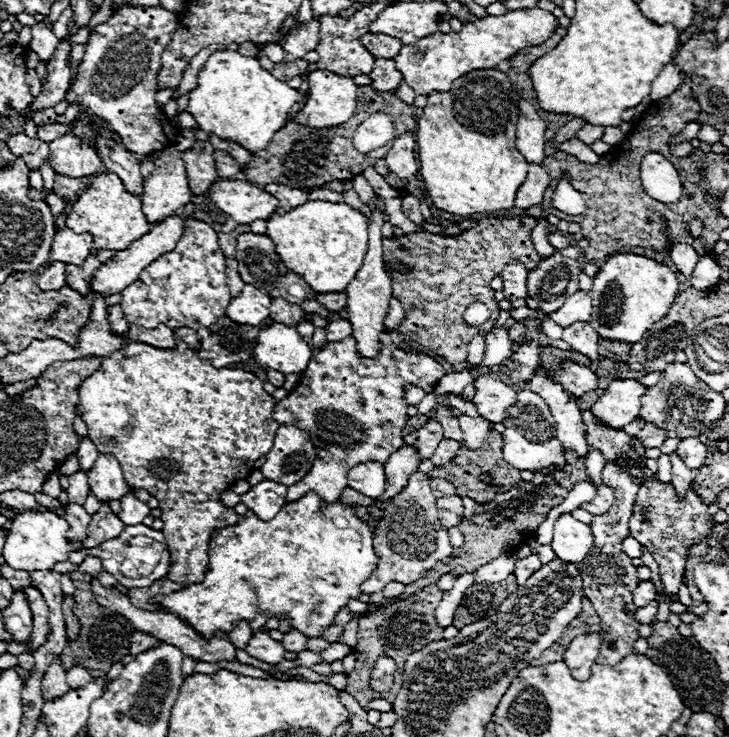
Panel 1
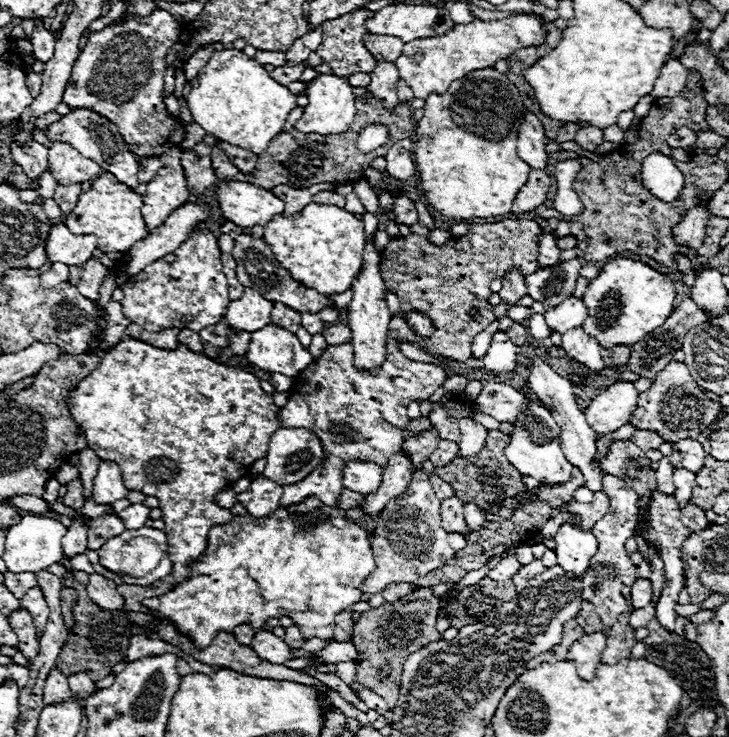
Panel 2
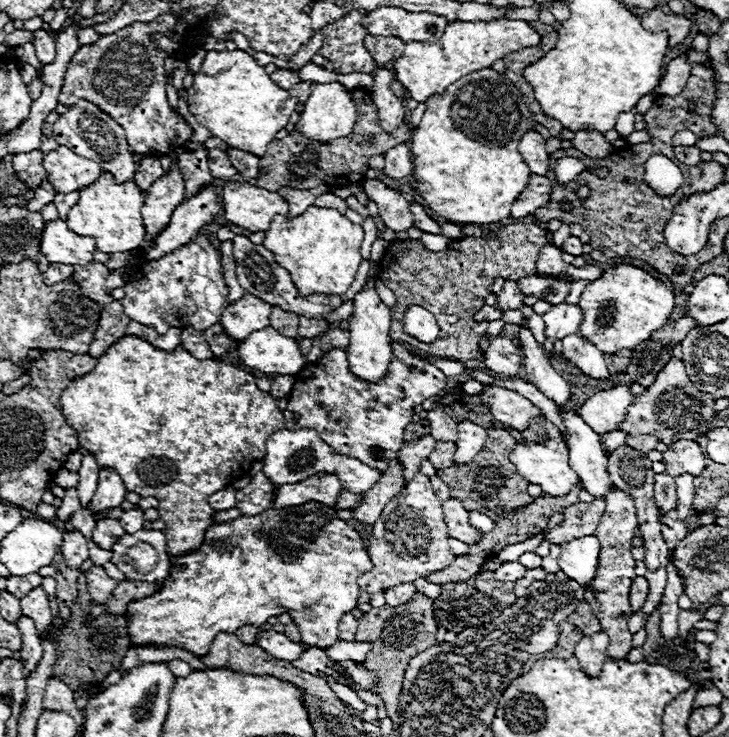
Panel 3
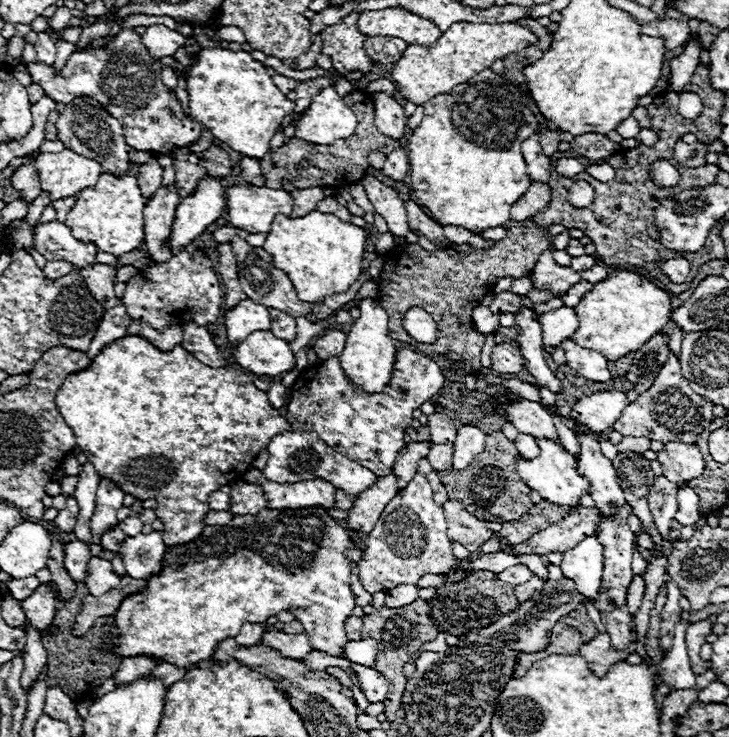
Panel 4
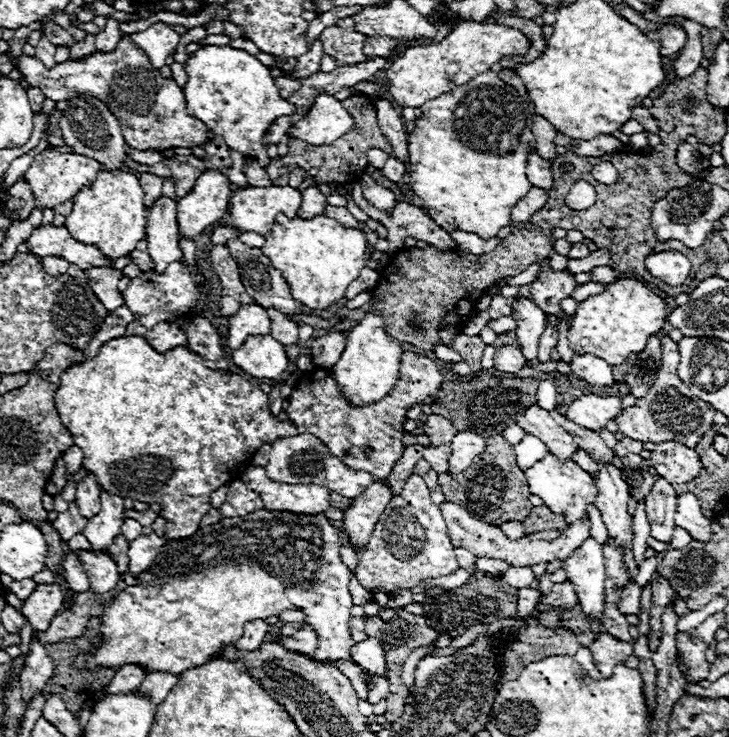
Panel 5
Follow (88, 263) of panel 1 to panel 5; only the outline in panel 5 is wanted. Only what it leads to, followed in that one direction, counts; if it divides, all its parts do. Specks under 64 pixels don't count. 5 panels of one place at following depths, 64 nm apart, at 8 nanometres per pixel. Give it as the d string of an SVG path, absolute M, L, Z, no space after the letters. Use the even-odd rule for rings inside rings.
M94 266L94 268L88 268L84 272L86 272L90 288L98 296L98 300L106 306L106 310L114 310L114 308L118 308L118 306L124 304L122 294L116 288L116 284L118 284L118 280L122 276L120 270L106 268L106 266L102 266L102 268Z

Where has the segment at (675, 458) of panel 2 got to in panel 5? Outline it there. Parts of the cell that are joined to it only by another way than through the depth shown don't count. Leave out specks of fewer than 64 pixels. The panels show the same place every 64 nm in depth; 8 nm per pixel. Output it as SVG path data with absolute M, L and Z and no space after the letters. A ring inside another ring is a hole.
M660 442L652 450L650 458L652 466L656 472L668 480L670 484L680 484L680 482L690 482L700 476L702 462L700 456L694 448L688 448L678 442Z

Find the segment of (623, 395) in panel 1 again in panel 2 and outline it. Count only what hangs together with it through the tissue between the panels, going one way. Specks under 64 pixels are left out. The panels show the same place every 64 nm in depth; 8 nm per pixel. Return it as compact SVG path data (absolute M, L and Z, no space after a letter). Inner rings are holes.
M614 382L602 394L598 394L584 410L590 428L596 434L610 434L630 422L636 408L638 390L634 382Z

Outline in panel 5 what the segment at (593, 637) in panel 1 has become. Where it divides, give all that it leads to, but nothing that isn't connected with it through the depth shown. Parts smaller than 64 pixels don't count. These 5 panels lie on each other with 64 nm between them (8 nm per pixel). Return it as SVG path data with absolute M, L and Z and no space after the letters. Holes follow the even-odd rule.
M598 634L598 638L588 646L592 652L592 660L596 668L602 672L604 678L612 676L614 666L624 664L628 656L633 655L633 644L630 642L618 642L610 634Z

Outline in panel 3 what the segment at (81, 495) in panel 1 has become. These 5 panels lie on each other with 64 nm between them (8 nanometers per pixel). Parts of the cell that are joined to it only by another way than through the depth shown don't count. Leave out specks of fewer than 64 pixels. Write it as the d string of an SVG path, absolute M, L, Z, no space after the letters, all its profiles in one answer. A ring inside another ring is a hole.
M68 488L68 490L66 490L66 496L62 498L62 506L58 508L58 518L60 518L60 520L68 520L70 514L76 512L76 510L80 510L80 508L82 508L82 504L80 504L80 500L78 500L76 488Z

